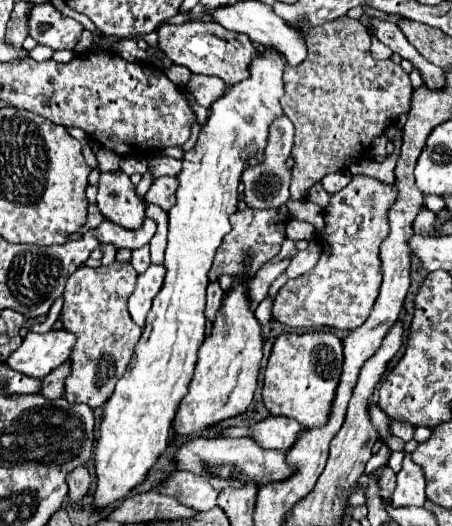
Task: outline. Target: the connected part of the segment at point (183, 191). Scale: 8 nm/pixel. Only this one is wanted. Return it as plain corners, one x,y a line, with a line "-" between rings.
265,47
263,53
257,53
251,59
249,77
243,83
227,85
223,97
219,97
209,111
205,125
201,127
199,139
193,149
189,149
183,157
183,169
177,175
177,203
169,211
169,237
165,249
165,281
157,297
153,299
153,307
147,315
147,325
143,335
135,347
133,359
125,371
125,375
117,381
113,395
105,403
105,419
99,429
99,441
95,447
95,473
97,473
97,489
95,489
95,507
107,507
109,503
123,499
131,489
135,489
157,461
157,457
165,451
167,439
173,431
173,419
181,399
187,395
187,387
193,377
193,369
197,363
197,349
205,339
205,289
209,285
209,269
213,263
213,255
221,245
223,237
231,231
229,217
237,211
239,203
239,183
249,159
257,157
265,151
269,141
269,127
277,117
283,117
281,97
283,97
283,71
287,61
273,47

